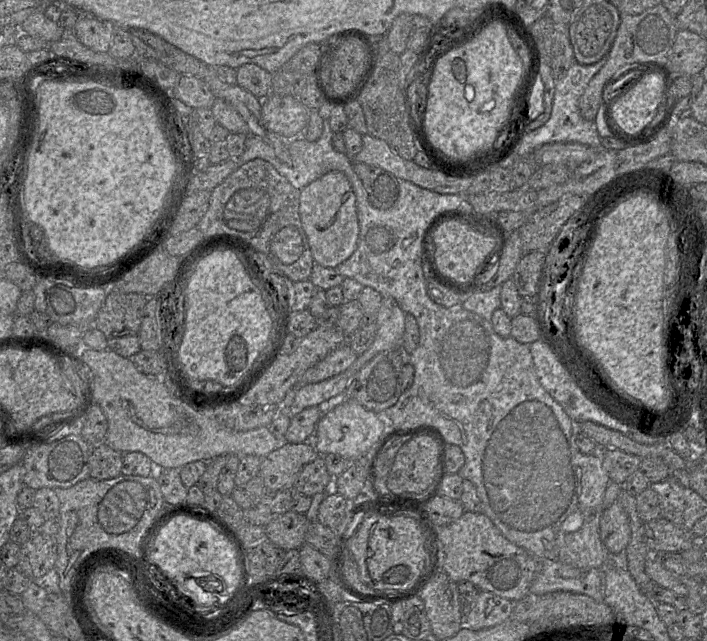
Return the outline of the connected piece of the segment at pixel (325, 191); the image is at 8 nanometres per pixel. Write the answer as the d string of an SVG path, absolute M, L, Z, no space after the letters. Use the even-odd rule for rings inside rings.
M326 173L301 189L299 214L315 263L335 268L357 248L359 223L356 195L344 173Z

